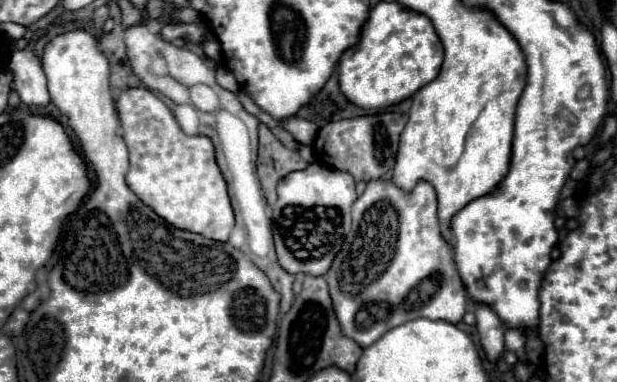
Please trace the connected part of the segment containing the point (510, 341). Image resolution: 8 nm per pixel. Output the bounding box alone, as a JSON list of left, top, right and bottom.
[505,329,527,363]

